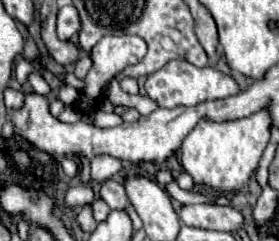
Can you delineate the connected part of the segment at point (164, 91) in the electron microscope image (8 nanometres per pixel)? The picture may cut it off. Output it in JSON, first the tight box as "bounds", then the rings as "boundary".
{"bounds":[144,60,240,108],"boundary":[[[170,60],[166,66],[162,66],[160,70],[156,70],[154,74],[148,76],[144,88],[146,88],[146,96],[152,98],[160,108],[196,106],[196,104],[206,102],[206,100],[228,98],[228,96],[240,92],[240,86],[232,76],[222,74],[220,70],[216,70],[212,66],[198,68],[186,60]]]}

